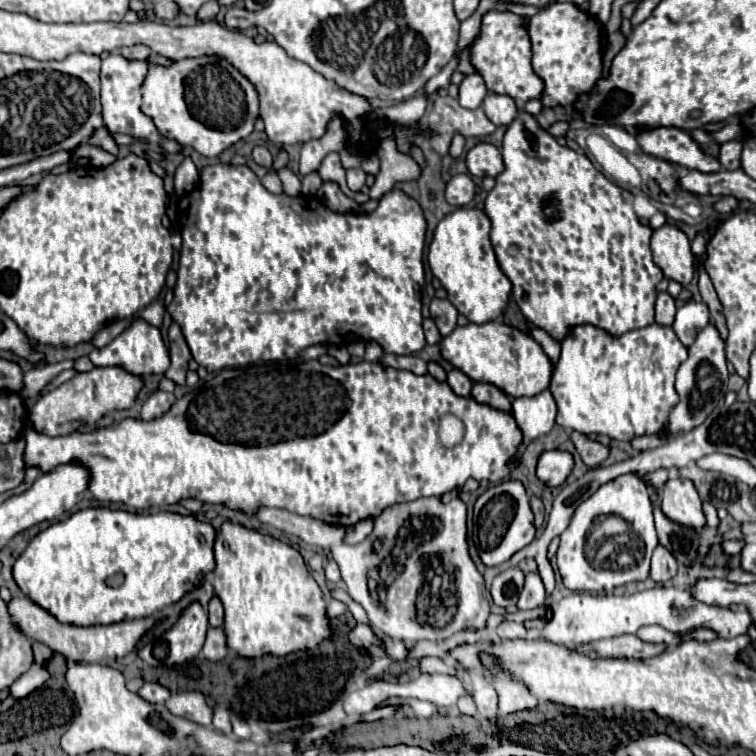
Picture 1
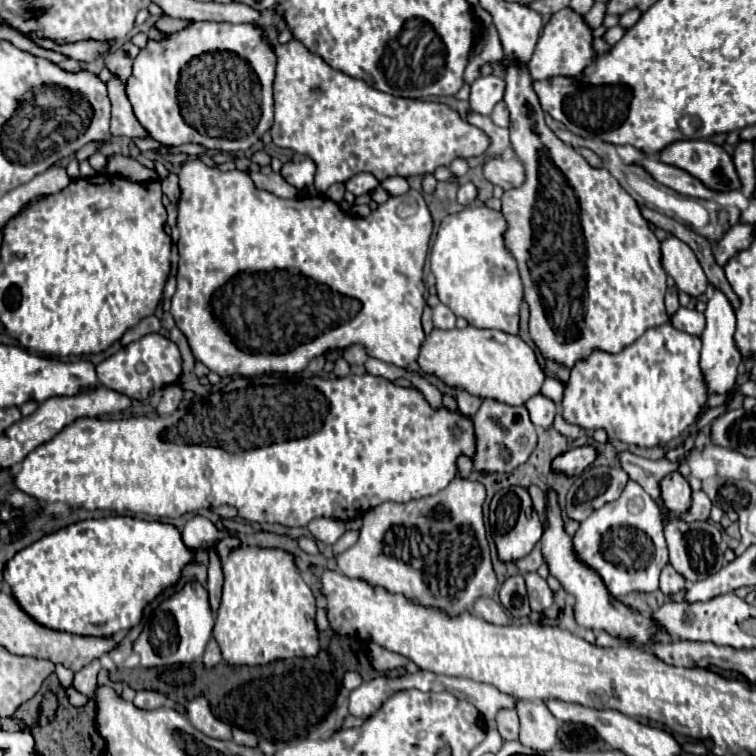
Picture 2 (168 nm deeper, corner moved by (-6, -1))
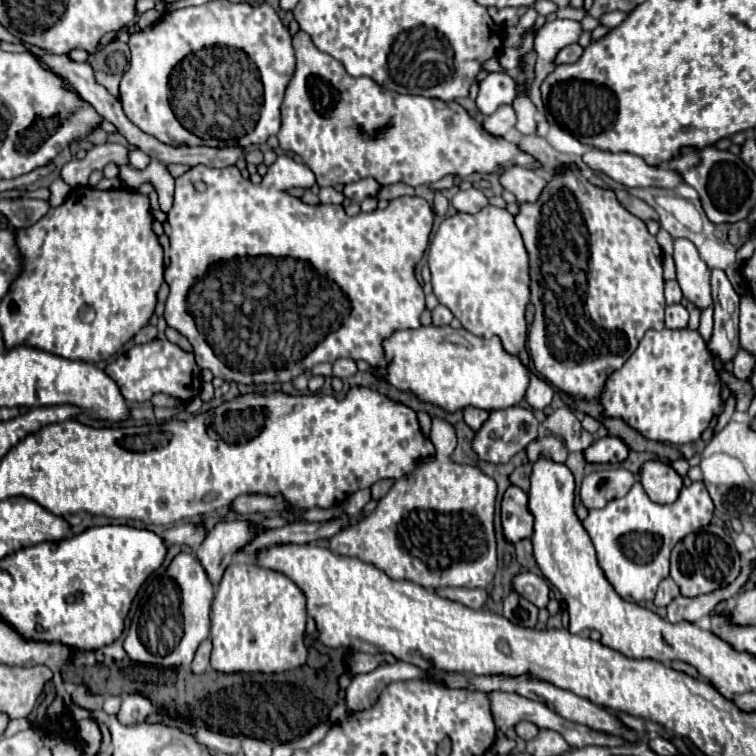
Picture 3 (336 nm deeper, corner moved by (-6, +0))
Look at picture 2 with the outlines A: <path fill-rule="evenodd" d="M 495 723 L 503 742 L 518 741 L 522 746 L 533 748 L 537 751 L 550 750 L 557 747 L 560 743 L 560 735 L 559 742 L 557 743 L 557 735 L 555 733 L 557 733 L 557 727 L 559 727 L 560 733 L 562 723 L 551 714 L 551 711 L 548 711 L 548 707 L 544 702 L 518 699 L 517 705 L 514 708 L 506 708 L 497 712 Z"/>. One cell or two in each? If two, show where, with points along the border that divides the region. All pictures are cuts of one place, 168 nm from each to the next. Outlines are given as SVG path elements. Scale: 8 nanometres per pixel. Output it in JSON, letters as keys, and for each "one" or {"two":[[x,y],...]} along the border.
{"A":{"two":[[514,707],[519,721],[517,740]]}}

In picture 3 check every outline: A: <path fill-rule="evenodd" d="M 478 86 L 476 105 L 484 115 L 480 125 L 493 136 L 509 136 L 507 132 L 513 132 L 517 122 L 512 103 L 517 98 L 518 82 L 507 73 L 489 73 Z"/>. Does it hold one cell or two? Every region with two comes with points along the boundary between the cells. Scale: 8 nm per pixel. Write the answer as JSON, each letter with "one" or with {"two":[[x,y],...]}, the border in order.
{"A":{"two":[[511,105],[501,105],[489,115],[484,116]]}}

